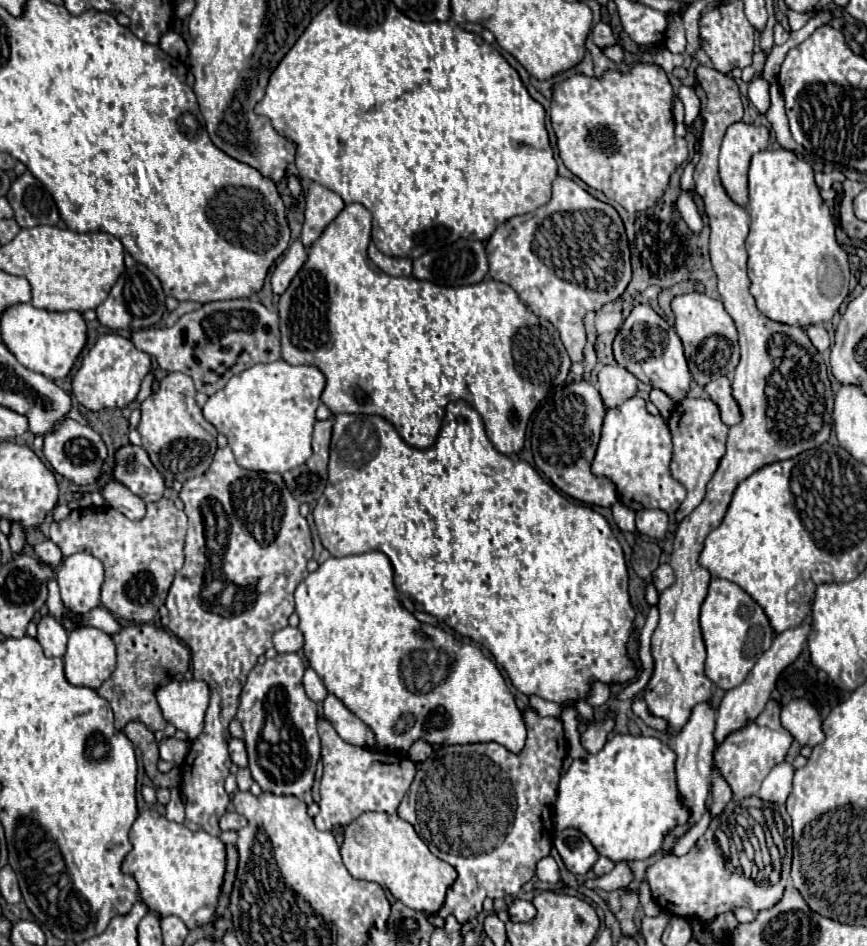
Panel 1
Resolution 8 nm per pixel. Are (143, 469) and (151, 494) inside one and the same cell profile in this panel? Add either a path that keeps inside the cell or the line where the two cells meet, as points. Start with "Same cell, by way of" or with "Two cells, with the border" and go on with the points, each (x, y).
Same cell, by way of (150, 482)

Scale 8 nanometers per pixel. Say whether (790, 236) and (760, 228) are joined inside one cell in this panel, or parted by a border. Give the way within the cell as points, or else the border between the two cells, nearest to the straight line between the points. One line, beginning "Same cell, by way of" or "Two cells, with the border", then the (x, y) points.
Same cell, by way of (773, 235)

